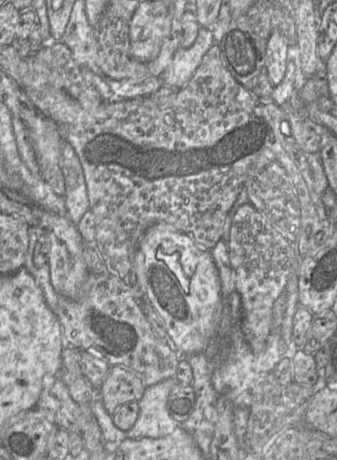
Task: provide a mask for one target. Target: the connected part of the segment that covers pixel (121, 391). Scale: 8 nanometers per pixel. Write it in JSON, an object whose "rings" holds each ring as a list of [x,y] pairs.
{"rings":[[[118,365],[110,366],[100,387],[104,408],[112,415],[121,405],[138,402],[145,389],[142,380],[131,370]]]}

